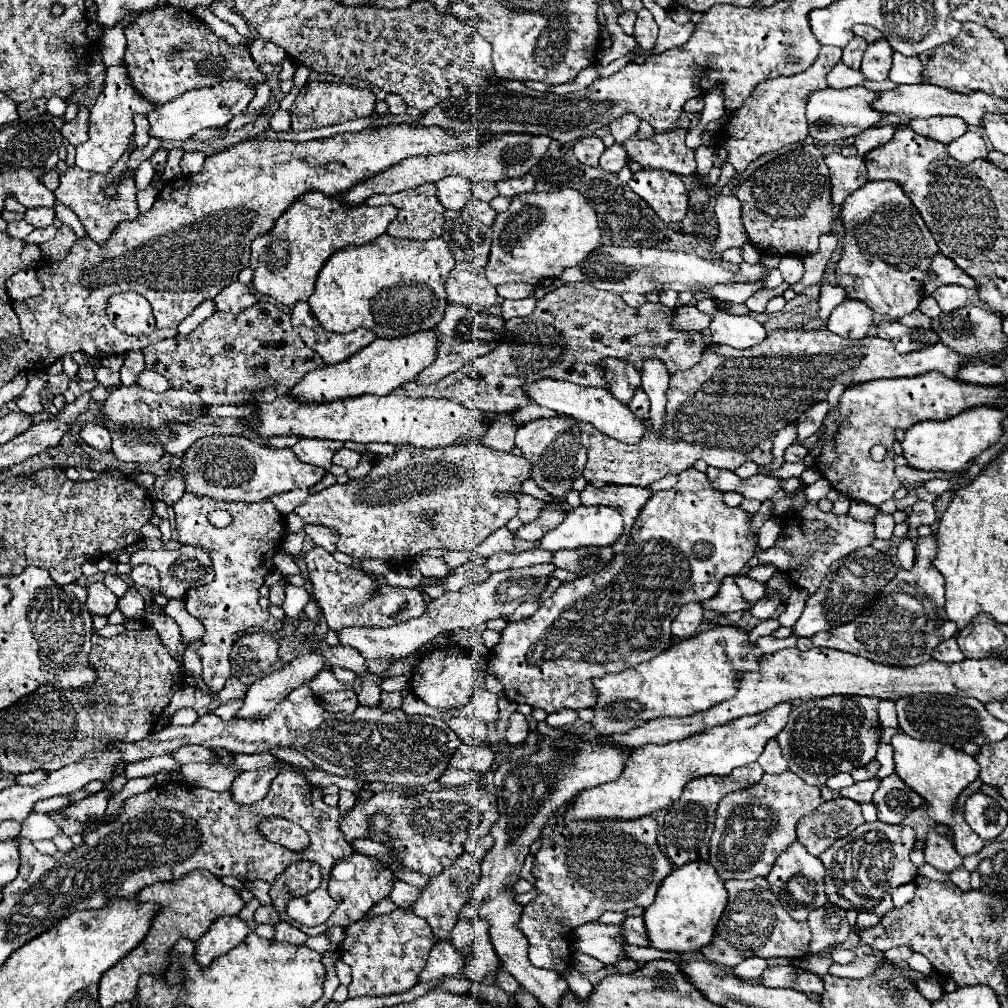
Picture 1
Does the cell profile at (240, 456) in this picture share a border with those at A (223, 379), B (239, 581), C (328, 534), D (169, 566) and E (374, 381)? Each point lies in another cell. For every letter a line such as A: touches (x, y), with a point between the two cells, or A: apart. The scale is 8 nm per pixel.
A: apart
B: touches (224, 500)
C: apart
D: apart
E: apart

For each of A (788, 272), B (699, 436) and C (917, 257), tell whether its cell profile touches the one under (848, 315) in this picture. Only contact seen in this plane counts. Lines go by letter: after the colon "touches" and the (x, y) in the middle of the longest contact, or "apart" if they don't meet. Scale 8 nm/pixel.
A: apart
B: touches (843, 336)
C: touches (865, 304)

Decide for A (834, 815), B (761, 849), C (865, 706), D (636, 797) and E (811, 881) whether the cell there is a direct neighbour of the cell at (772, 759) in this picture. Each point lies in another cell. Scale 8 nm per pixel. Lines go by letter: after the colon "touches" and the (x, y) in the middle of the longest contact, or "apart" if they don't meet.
A: apart
B: touches (776, 774)
C: touches (781, 753)
D: touches (764, 748)
E: apart

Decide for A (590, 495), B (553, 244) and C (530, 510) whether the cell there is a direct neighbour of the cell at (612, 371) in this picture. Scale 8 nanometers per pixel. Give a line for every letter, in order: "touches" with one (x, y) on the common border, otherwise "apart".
A: apart
B: apart
C: apart

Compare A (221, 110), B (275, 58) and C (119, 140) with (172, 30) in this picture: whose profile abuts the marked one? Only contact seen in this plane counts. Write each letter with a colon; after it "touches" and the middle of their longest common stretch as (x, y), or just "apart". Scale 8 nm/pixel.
A: touches (203, 87)
B: touches (251, 55)
C: touches (134, 88)

